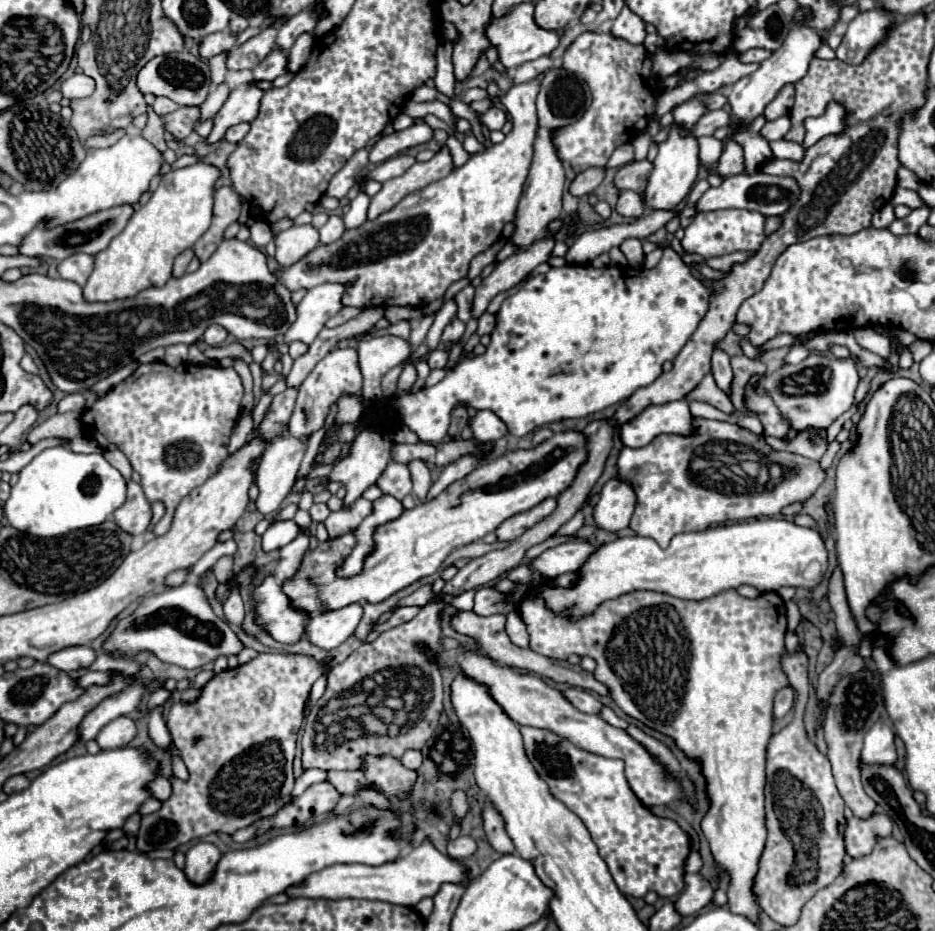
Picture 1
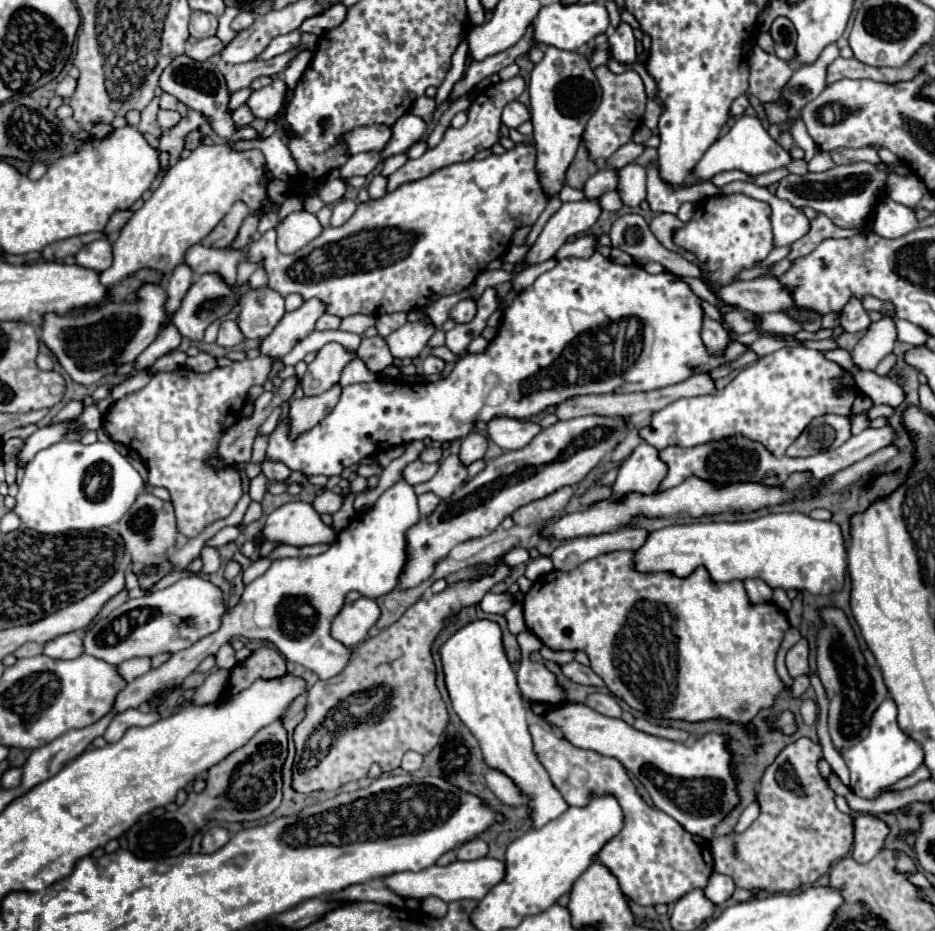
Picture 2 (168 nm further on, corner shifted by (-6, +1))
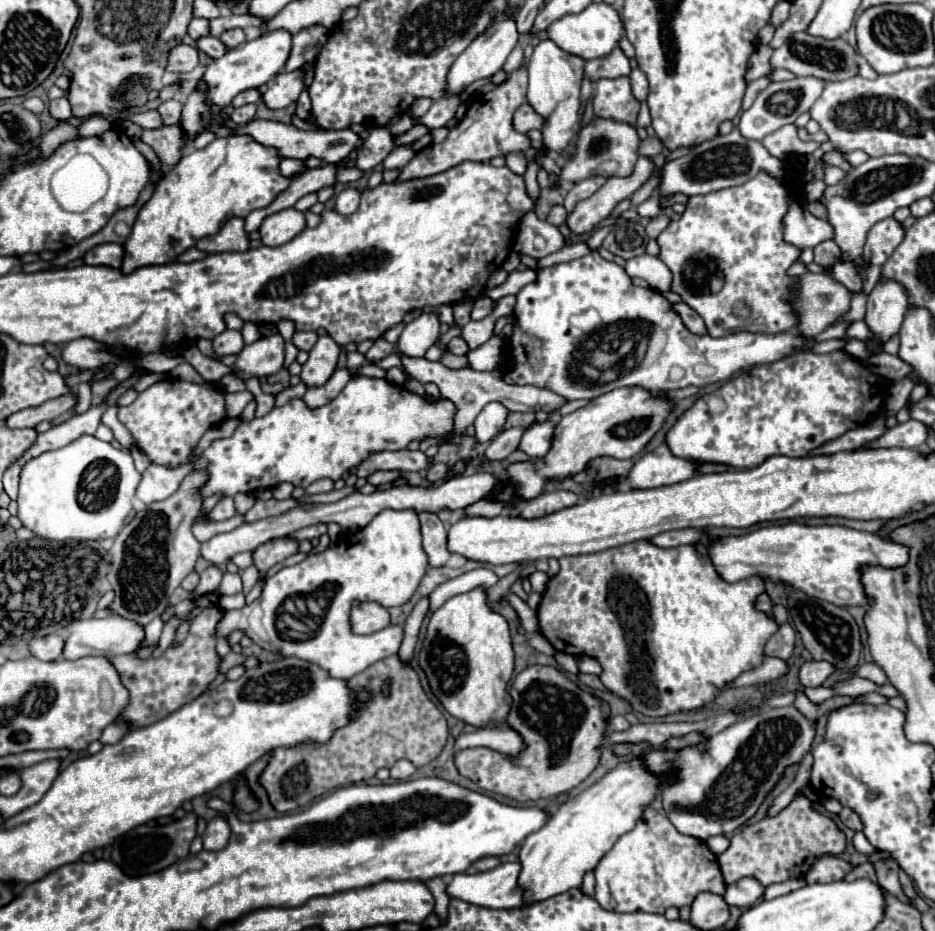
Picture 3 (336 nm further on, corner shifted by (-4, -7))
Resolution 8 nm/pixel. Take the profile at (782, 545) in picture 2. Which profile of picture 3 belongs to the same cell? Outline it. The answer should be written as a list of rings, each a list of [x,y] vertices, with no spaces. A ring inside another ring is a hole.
[[[783,523],[755,529],[741,537],[719,537],[705,545],[707,555],[723,581],[735,583],[749,577],[761,577],[773,583],[793,585],[793,589],[807,593],[809,597],[817,597],[829,601],[837,607],[849,605],[867,605],[867,595],[863,593],[863,585],[859,579],[859,565],[883,565],[883,567],[903,567],[907,563],[907,547],[881,539],[875,533],[863,533],[855,529],[847,529],[841,525],[817,525],[809,527],[803,523]]]

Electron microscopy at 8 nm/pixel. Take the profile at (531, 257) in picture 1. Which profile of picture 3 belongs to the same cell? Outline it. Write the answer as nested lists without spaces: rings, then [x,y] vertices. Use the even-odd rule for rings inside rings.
[[[639,157],[633,175],[629,177],[609,177],[607,183],[593,193],[593,197],[579,201],[575,209],[567,215],[565,225],[571,229],[573,235],[587,235],[591,233],[603,219],[607,219],[613,207],[631,197],[653,173],[653,163],[649,157]]]

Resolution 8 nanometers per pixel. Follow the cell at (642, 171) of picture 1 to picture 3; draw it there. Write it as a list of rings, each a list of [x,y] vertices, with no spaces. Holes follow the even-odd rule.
[[[595,175],[595,177],[589,177],[589,179],[583,179],[583,181],[579,181],[579,183],[575,183],[573,187],[571,187],[571,191],[567,193],[567,197],[565,197],[565,209],[567,211],[571,211],[573,207],[575,207],[575,203],[577,201],[581,201],[581,199],[587,199],[587,197],[591,197],[601,185],[605,183],[605,177],[599,177],[599,175]]]

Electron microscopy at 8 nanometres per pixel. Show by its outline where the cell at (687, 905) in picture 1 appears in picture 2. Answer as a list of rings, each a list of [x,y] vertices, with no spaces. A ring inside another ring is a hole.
[[[713,873],[713,875],[711,875],[711,881],[709,881],[707,887],[705,887],[705,895],[707,895],[715,905],[721,905],[721,903],[729,901],[731,895],[733,895],[733,891],[735,891],[733,879],[727,877],[727,875],[721,875],[721,873]]]

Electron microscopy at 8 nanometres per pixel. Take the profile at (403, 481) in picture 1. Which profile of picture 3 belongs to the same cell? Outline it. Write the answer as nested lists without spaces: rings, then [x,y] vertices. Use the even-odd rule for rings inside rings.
[[[433,463],[431,469],[427,471],[427,481],[429,481],[429,483],[435,483],[435,481],[443,479],[445,473],[447,473],[447,469],[449,469],[449,467],[447,467],[445,463]]]

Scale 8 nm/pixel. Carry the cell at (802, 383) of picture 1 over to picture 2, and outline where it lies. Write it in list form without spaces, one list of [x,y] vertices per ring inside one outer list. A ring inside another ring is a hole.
[[[881,313],[879,321],[873,321],[867,333],[859,339],[857,347],[851,351],[853,361],[861,369],[875,369],[879,361],[893,351],[897,341],[897,327],[891,315]]]

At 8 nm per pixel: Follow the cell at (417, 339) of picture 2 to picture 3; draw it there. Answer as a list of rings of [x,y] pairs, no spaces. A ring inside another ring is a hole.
[[[421,313],[407,323],[395,347],[405,357],[425,357],[427,349],[439,339],[439,319],[433,313]]]

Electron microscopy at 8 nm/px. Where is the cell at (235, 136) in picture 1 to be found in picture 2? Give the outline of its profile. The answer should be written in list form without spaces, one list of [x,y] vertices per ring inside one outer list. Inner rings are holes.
[[[241,105],[241,107],[233,113],[233,121],[235,121],[235,125],[239,125],[239,127],[243,127],[243,125],[251,125],[253,119],[255,119],[255,117],[253,117],[249,105]]]

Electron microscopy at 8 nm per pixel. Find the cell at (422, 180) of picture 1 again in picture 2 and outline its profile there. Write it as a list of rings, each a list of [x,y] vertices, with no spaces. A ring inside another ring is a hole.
[[[513,77],[513,79],[507,79],[507,81],[499,81],[499,83],[493,83],[489,85],[485,91],[481,91],[475,101],[471,103],[469,107],[469,121],[461,127],[461,129],[453,129],[449,127],[443,141],[433,147],[433,149],[427,149],[419,159],[411,159],[409,163],[405,163],[401,169],[397,169],[391,177],[389,177],[389,185],[387,185],[387,191],[391,189],[397,189],[399,185],[407,183],[407,181],[415,181],[415,179],[423,179],[427,175],[431,175],[433,171],[441,169],[441,167],[447,167],[451,163],[459,163],[459,161],[469,161],[473,159],[473,155],[477,151],[483,151],[483,149],[491,149],[495,143],[499,143],[501,139],[501,111],[507,103],[515,101],[521,93],[525,91],[525,81],[523,77]]]

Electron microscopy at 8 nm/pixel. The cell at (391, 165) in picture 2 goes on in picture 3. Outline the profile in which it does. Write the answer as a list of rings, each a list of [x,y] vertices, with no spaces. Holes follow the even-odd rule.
[[[397,147],[397,149],[393,149],[387,157],[385,157],[385,161],[383,161],[383,167],[385,169],[403,169],[411,159],[413,159],[413,155],[415,155],[415,151],[411,149],[411,147]]]

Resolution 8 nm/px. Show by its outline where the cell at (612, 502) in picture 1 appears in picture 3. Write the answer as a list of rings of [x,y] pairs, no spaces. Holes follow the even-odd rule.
[[[667,445],[645,453],[629,471],[627,483],[631,489],[649,489],[661,485],[675,485],[695,475],[695,465],[687,459],[673,457]]]

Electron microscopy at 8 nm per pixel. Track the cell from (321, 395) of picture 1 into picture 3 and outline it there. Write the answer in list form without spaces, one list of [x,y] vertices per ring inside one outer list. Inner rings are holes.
[[[319,337],[315,347],[309,351],[309,361],[303,365],[301,381],[307,387],[321,387],[337,369],[341,347],[329,337]]]

